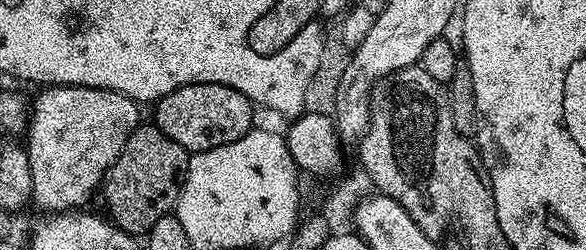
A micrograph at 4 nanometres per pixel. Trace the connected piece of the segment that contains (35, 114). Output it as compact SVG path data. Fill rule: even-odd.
M46 86L35 100L24 129L24 147L31 164L32 200L42 207L46 214L57 214L78 210L90 196L90 191L101 185L110 163L124 150L124 142L134 129L139 127L139 105L132 98L119 92L103 88L67 88L65 86Z

